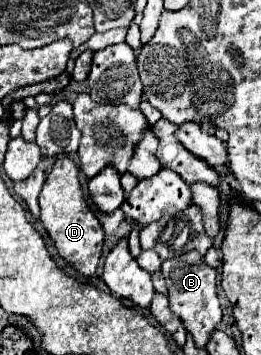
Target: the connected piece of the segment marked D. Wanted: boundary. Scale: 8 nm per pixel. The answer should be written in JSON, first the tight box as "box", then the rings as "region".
{"box":[40,156,104,278],"region":[[[68,156],[58,158],[52,172],[46,176],[44,188],[40,192],[40,222],[48,232],[48,236],[54,240],[56,250],[66,260],[66,264],[74,266],[86,278],[92,278],[96,274],[102,256],[104,230],[82,196],[82,188],[78,182],[78,168],[74,160]]]}

